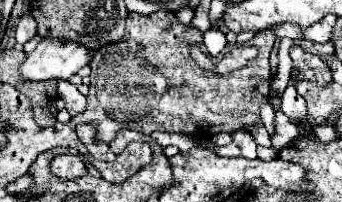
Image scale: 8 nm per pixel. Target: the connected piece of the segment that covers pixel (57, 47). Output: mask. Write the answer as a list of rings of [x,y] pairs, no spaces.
[[[41,39],[37,49],[27,55],[19,71],[29,81],[71,79],[89,61],[91,51],[85,45],[61,39]]]

